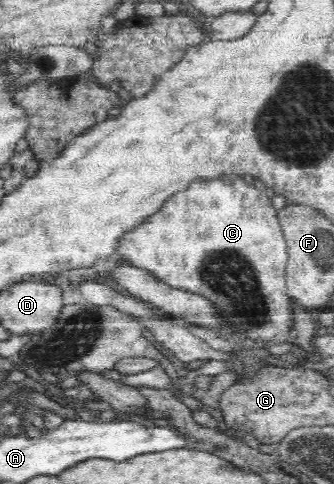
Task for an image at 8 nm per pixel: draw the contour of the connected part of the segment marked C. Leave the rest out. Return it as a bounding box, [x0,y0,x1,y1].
[115,176,294,342]

